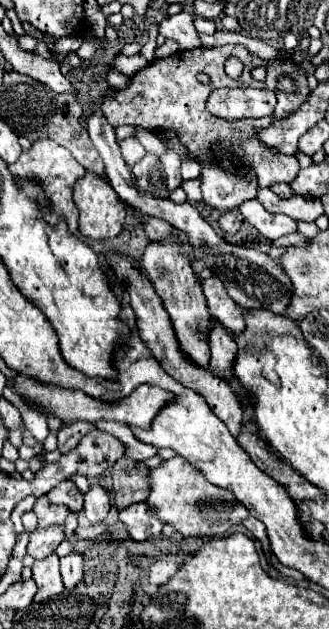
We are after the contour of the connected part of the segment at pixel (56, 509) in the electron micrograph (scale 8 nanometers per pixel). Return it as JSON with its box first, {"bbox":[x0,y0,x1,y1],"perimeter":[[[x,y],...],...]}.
{"bbox":[33,499,69,527],"perimeter":[[[39,499],[35,503],[33,511],[39,517],[39,527],[49,527],[53,523],[65,523],[65,517],[69,515],[69,507],[65,507],[65,505],[53,505],[47,499]]]}

